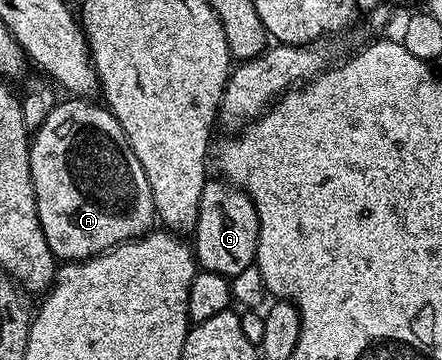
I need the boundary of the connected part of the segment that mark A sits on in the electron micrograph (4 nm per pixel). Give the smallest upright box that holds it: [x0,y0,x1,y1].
[30,99,157,262]

